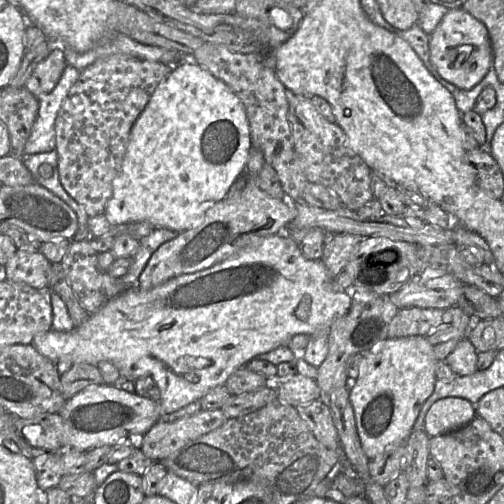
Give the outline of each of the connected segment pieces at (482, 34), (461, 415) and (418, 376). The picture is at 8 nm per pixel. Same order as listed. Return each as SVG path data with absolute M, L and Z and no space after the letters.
M462 8L450 9L429 36L430 61L439 75L462 90L470 90L493 66L492 45L485 25Z
M448 397L436 401L425 417L424 430L429 437L460 429L477 417L475 406L463 398Z
M425 336L387 339L363 353L358 378L349 385L349 399L359 440L369 460L381 458L392 446L405 444L424 402L434 391L437 361Z

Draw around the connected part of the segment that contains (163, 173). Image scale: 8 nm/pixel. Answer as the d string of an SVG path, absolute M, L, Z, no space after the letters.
M189 62L176 64L159 83L130 130L120 172L113 181L113 192L105 205L103 215L113 225L146 221L154 228L166 228L176 233L195 227L201 222L201 219L211 207L226 197L232 184L245 173L251 148L249 121L244 105L238 96L223 81L213 76L198 64Z

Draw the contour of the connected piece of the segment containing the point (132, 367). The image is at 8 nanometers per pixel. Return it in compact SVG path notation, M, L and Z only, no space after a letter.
M279 233L264 238L257 246L251 247L241 253L235 254L222 262L202 271L182 274L149 290L129 288L110 299L95 313L89 314L85 321L70 331L56 331L50 329L36 334L32 345L43 356L53 362L58 360L70 360L72 364L87 363L97 365L101 361L109 361L118 369L122 380L134 381L137 378L150 376L160 389L161 419L194 401L200 400L206 393L218 385L224 385L228 378L238 369L244 367L250 360L259 355L274 350L275 348L288 345L291 338L297 334L309 337L308 344L303 351L303 359L315 368L318 368L328 354L329 335L333 323L348 313L351 306L351 295L347 291L336 291L334 289L334 278L330 275L321 259L310 260L304 257L299 245L288 236L287 233Z

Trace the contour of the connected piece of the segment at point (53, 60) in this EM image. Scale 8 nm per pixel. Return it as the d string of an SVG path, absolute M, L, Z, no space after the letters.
M62 47L51 49L48 55L37 63L25 83L25 88L37 99L51 92L57 85L66 65Z

